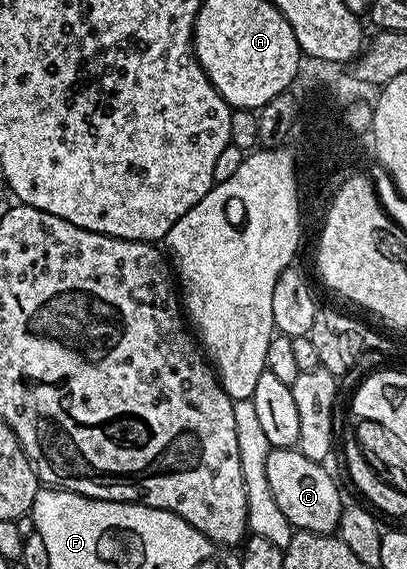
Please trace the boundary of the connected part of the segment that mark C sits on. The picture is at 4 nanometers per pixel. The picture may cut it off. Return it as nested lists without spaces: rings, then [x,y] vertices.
[[[272,449],[268,453],[266,460],[266,480],[270,480],[270,492],[282,508],[282,516],[296,530],[309,530],[315,534],[332,534],[339,527],[340,516],[342,513],[342,501],[340,502],[340,490],[336,487],[336,482],[332,479],[332,474],[328,471],[327,465],[310,460],[302,456],[298,449]]]

